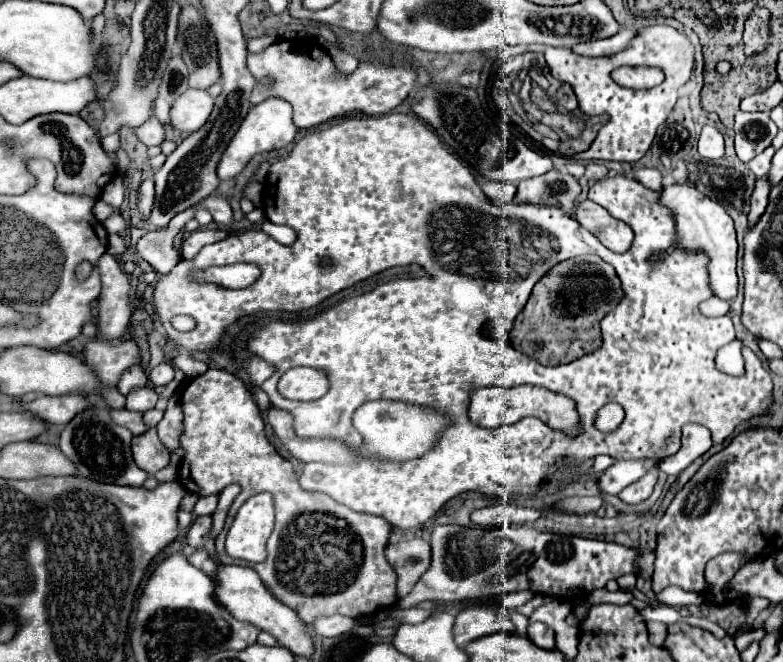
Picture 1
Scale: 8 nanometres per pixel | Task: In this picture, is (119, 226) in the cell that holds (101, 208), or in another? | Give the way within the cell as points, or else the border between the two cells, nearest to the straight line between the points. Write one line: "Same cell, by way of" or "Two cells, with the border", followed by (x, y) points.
Two cells, with the border (103, 223), (108, 218), (111, 218), (113, 215), (122, 214)

